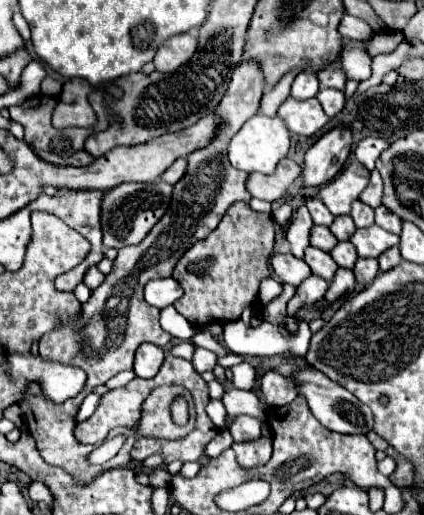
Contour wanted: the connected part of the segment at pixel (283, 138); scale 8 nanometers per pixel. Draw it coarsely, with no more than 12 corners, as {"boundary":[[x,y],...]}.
{"boundary":[[255,114],[231,138],[237,170],[271,174],[289,152],[279,116]]}

